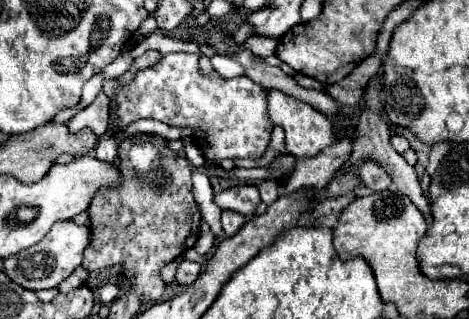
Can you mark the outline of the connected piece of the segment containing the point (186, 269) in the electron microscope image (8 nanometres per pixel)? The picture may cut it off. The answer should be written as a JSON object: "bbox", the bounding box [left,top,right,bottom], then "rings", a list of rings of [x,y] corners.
{"bbox":[176,262,200,286],"rings":[[[180,262],[178,272],[176,272],[176,284],[178,286],[190,286],[200,274],[200,264],[198,262]]]}

